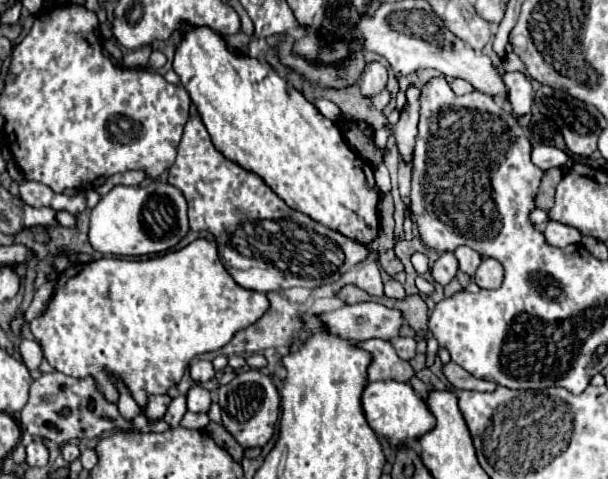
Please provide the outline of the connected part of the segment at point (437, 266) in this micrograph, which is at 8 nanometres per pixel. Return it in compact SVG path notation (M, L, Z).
M452 252L440 254L440 258L430 268L432 280L438 282L438 284L442 284L442 286L446 286L448 282L452 282L454 276L456 276L456 272L458 272L458 262L456 262L456 258L454 258Z

